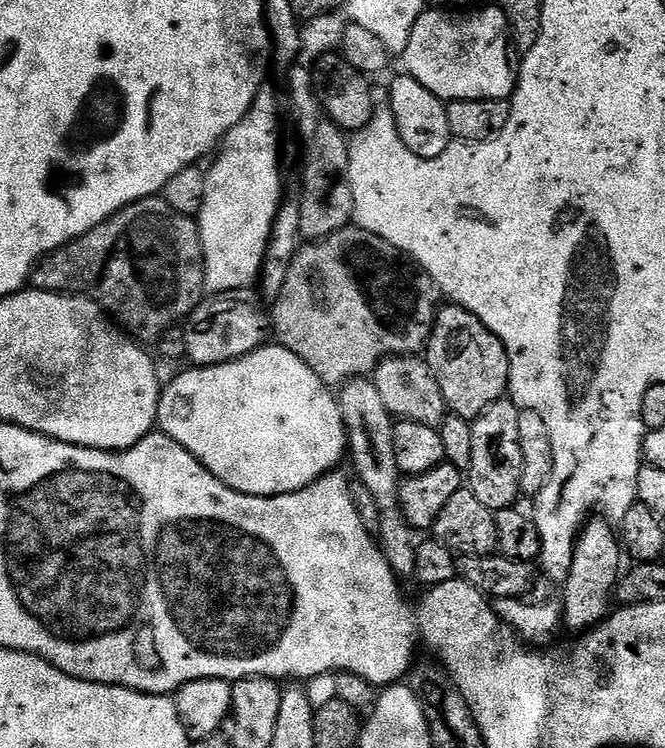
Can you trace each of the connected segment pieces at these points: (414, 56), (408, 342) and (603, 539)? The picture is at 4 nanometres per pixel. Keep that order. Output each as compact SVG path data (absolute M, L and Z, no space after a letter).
M492 6L492 8L480 8L477 10L477 12L432 12L433 10L425 10L423 13L421 13L420 17L417 18L417 21L414 22L414 28L410 33L410 42L406 45L406 50L404 54L402 55L402 61L404 61L404 64L406 67L407 75L413 76L415 80L418 82L422 82L422 86L426 86L426 90L430 90L434 95L436 95L440 100L443 100L445 102L451 102L454 100L481 100L482 98L494 98L495 100L508 100L509 97L513 95L516 91L516 77L518 75L517 69L514 67L514 60L512 64L512 52L510 49L508 49L508 40L510 44L510 29L508 26L508 19L506 18L506 14L503 12L501 8L498 6Z
M349 226L338 230L333 236L327 236L325 240L305 243L297 251L286 274L286 286L282 286L282 290L275 293L276 305L270 308L270 328L278 343L286 350L298 354L298 358L302 358L302 362L306 362L306 366L310 366L310 370L314 370L314 374L318 374L318 378L326 386L333 386L332 384L343 386L350 380L371 377L373 375L371 372L379 366L380 360L386 359L387 356L404 356L407 352L423 353L427 349L428 336L432 333L432 324L436 320L438 311L436 296L438 297L436 283L426 275L416 261L405 256L403 252L396 251L394 246L390 246L390 242L378 238L378 234L370 234L370 230L365 228Z
M592 518L585 523L584 527L580 530L580 535L576 538L576 548L572 552L572 561L570 562L570 570L568 571L566 579L563 581L562 587L564 587L564 604L562 603L562 624L563 627L573 628L576 631L576 634L583 633L585 630L591 630L596 627L597 624L600 623L601 620L605 619L609 615L610 607L608 608L608 600L610 604L610 597L613 595L614 589L616 587L617 580L620 579L622 575L622 567L620 568L620 552L622 556L622 544L618 539L618 532L615 527L607 519L599 518L600 520L596 520L597 518Z

